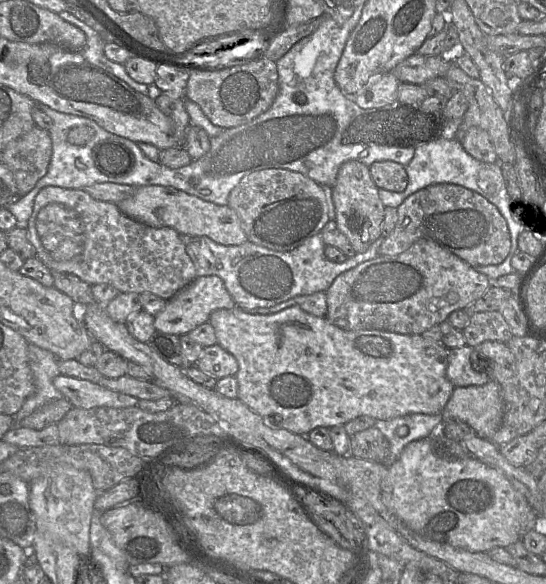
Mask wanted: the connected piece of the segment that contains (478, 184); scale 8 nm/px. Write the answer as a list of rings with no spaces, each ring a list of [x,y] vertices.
[[[438,137],[434,141],[425,142],[416,146],[413,158],[404,167],[408,176],[408,185],[403,192],[378,189],[380,200],[385,207],[397,208],[409,195],[433,184],[455,184],[479,193],[489,202],[494,204],[506,220],[510,233],[511,245],[507,257],[501,264],[477,266],[474,268],[477,272],[486,275],[490,280],[496,280],[501,276],[514,272],[514,269],[511,266],[511,260],[518,251],[519,234],[524,229],[528,228],[526,214],[529,214],[530,216],[530,213],[523,212],[525,204],[522,200],[511,200],[506,189],[499,162],[485,163],[479,161],[466,152],[459,140]]]

